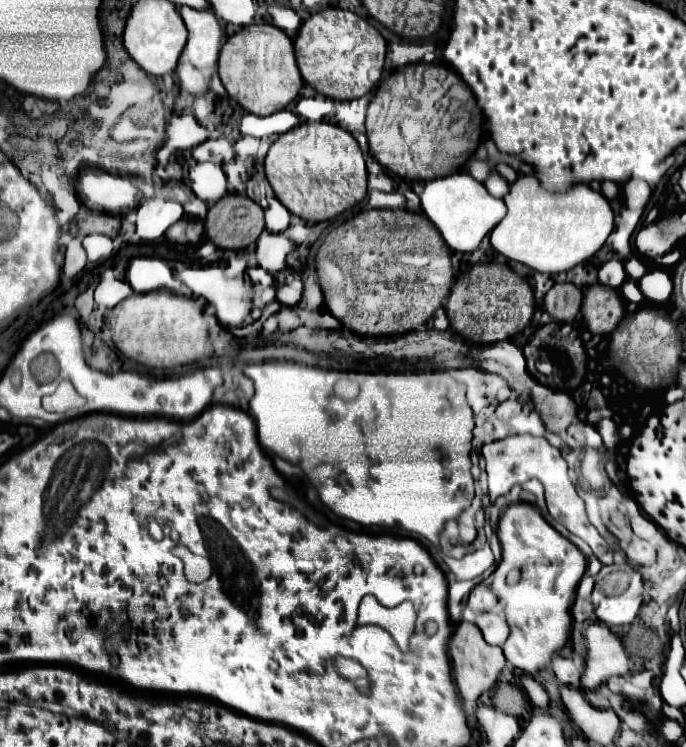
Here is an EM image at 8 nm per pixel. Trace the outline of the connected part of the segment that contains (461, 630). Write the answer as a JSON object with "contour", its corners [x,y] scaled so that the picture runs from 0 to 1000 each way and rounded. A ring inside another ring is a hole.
{"contour":[[[671,833],[659,857],[656,857],[656,884],[662,894],[662,910],[676,937],[694,937],[703,926],[714,924],[723,916],[726,902],[738,892],[738,881],[729,865],[714,865],[706,854],[700,841],[691,833]]]}

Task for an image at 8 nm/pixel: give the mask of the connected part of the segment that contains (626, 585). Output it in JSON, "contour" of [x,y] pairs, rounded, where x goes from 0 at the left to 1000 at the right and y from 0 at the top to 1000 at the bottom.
{"contour":[[[878,758],[860,798],[872,830],[886,838],[921,835],[939,806],[939,776],[927,763]]]}

